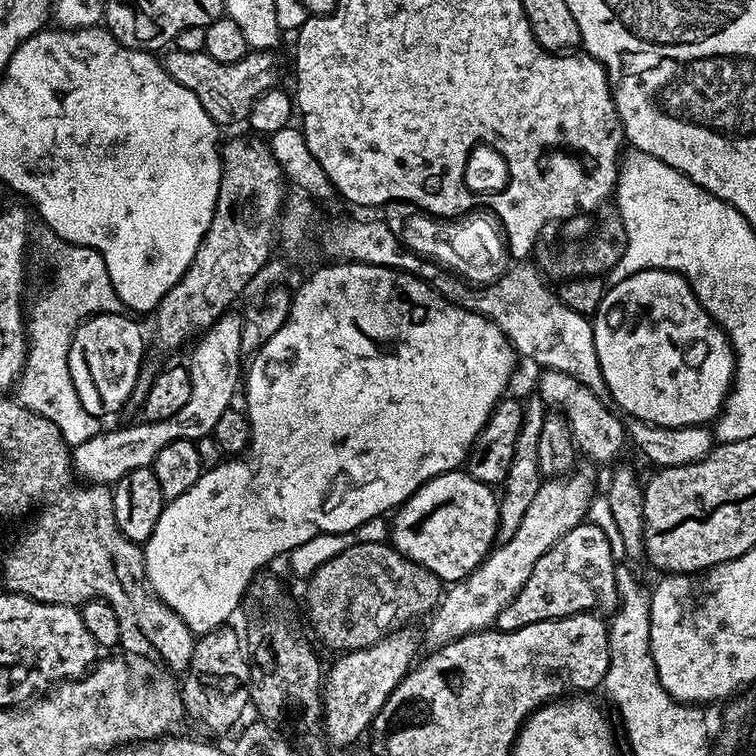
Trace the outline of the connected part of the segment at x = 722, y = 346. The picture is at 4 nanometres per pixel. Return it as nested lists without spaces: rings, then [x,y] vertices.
[[[645,268],[626,281],[628,284],[621,280],[612,284],[616,300],[624,300],[620,304],[624,308],[624,324],[616,332],[616,394],[612,404],[625,417],[642,419],[658,427],[711,425],[728,399],[736,374],[736,358],[728,335],[700,305],[685,276],[661,268]]]

